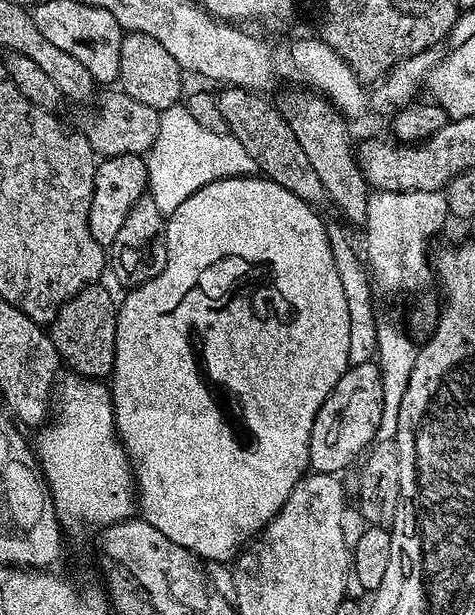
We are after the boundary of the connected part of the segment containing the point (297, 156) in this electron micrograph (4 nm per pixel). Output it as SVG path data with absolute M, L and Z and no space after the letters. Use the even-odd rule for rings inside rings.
M230 85L222 88L223 92L218 92L217 102L221 109L221 117L225 117L225 125L230 138L249 157L253 157L256 168L266 178L277 181L289 193L301 197L306 203L319 205L324 202L325 196L321 177L317 177L313 164L309 157L305 157L305 149L301 149L301 144L297 142L297 137L293 137L293 129L289 129L287 116L282 110L279 111L267 99L262 99L262 94L248 91L245 87L232 87Z

